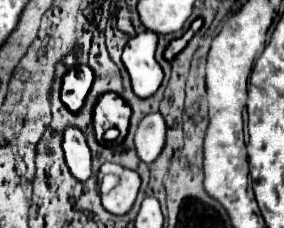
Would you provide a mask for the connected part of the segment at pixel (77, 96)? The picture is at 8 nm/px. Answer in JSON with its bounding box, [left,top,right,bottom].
[61,65,93,113]

